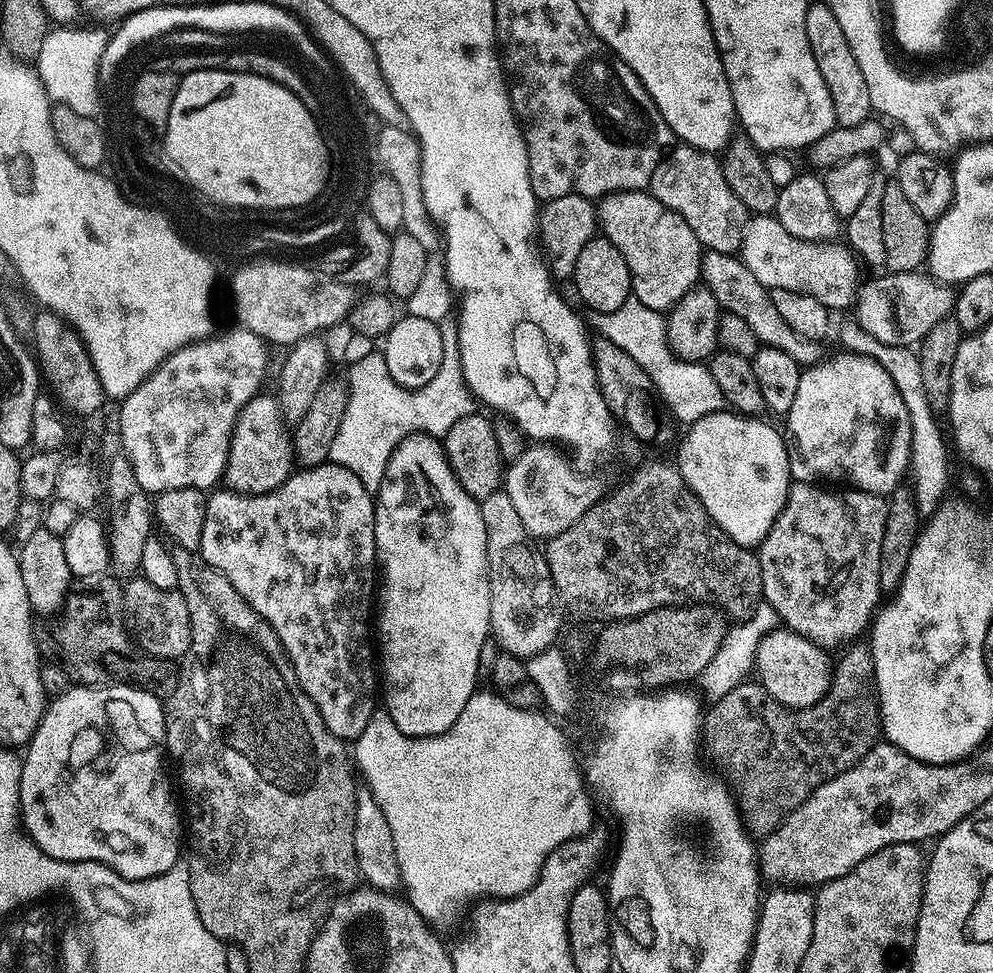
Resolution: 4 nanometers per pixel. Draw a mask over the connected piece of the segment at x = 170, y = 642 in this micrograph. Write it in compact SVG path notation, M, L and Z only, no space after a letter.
M132 578L124 584L124 611L126 613L126 619L130 625L130 631L138 641L141 648L144 651L149 652L152 656L160 656L163 660L175 661L177 659L176 656L180 656L179 658L187 657L188 647L190 646L190 642L192 641L192 627L190 626L190 610L186 610L186 598L183 594L175 589L171 588L170 590L158 590L158 586L150 586L150 582L146 582L143 578Z

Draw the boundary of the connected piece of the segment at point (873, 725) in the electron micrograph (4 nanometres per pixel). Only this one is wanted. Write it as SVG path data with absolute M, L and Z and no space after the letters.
M860 643L843 649L844 657L835 661L832 681L826 694L814 706L785 708L759 682L745 682L734 686L726 698L715 701L709 712L707 709L702 722L703 733L706 740L712 743L713 750L720 755L721 762L728 767L728 774L733 780L731 783L739 796L743 818L753 837L769 836L788 819L790 813L806 802L806 798L810 798L810 794L814 794L814 790L818 790L818 786L859 764L860 759L881 739L874 658L871 647L867 643Z

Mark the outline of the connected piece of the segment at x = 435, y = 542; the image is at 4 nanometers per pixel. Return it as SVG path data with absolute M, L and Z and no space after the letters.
M417 434L408 436L397 446L390 462L386 466L386 474L382 478L382 486L376 500L376 521L374 522L374 538L376 539L376 562L378 576L382 583L378 588L378 611L374 616L374 628L380 631L380 648L378 644L378 660L382 665L382 708L388 717L407 736L434 736L450 730L458 716L465 709L472 694L477 691L476 680L480 676L478 658L482 654L482 646L490 639L490 582L488 581L488 563L486 562L486 526L482 522L480 501L475 500L458 482L454 470L444 457L444 445L437 437Z

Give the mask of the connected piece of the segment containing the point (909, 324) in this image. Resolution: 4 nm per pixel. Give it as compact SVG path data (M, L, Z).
M886 272L875 276L878 277L866 283L863 281L857 287L854 320L870 338L884 342L886 346L912 348L919 345L931 327L953 311L955 293L947 285L940 284L925 273Z

